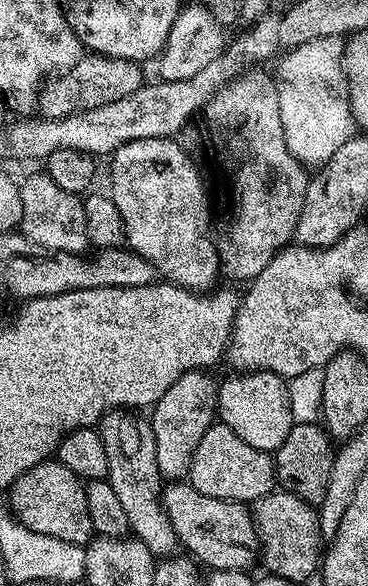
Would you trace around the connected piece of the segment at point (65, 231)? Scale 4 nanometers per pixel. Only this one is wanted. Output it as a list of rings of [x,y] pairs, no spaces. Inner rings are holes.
[[[41,170],[25,181],[22,179],[19,187],[23,198],[23,218],[19,225],[22,236],[52,252],[81,254],[90,247],[85,233],[85,206],[78,193],[59,190],[59,186],[55,186],[55,182],[51,182],[51,178]]]

